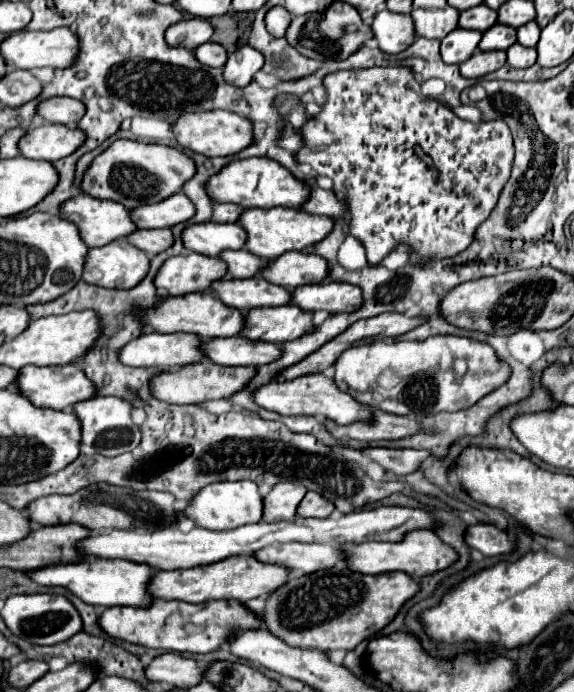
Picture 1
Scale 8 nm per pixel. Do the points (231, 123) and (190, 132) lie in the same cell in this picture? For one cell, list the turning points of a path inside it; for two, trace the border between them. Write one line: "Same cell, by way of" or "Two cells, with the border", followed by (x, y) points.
Same cell, by way of (216, 116)

